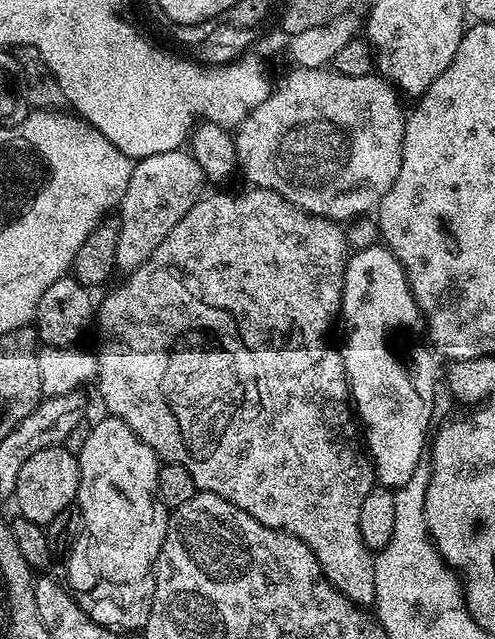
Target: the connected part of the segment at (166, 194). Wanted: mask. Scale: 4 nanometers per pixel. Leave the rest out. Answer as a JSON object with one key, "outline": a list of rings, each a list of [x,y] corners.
{"outline":[[[182,149],[164,151],[160,155],[139,157],[128,179],[128,187],[122,196],[118,242],[116,243],[116,266],[119,270],[138,269],[150,260],[164,239],[188,215],[188,211],[204,196],[204,178],[200,163]]]}

